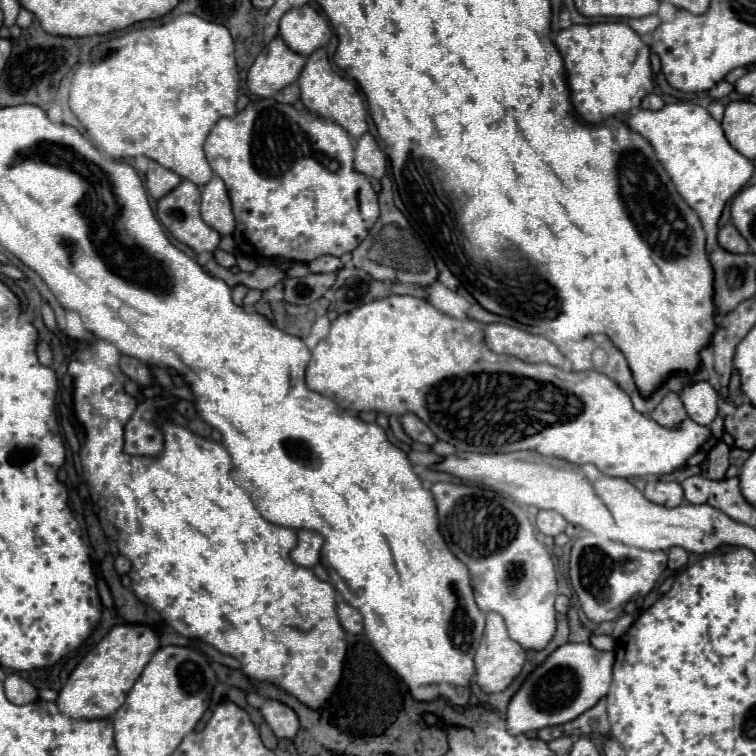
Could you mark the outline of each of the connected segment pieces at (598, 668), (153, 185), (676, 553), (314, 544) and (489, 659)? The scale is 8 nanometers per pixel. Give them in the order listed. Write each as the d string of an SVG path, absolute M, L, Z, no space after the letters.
M566 643L558 647L544 661L544 665L528 675L520 691L512 697L506 713L508 733L520 735L528 731L538 731L542 727L562 725L592 709L602 697L608 695L614 661L614 651L600 651L590 643Z
M150 163L150 167L148 167L148 173L146 173L146 187L148 187L148 193L154 197L154 199L160 199L160 197L164 197L168 191L172 191L172 187L176 187L180 183L180 177L174 173L174 171L170 171L170 169L166 169L166 167L162 167L162 165L158 165L158 163Z
M672 547L672 549L668 551L668 567L670 567L672 571L686 567L686 563L688 563L688 553L686 553L682 547Z
M298 531L298 545L292 551L292 561L302 567L314 567L320 559L324 537L314 531Z
M488 613L486 615L486 631L482 637L482 643L476 651L474 663L476 663L476 683L484 693L502 693L522 671L526 661L526 651L510 639L510 635L506 633L506 625L504 619L496 613Z

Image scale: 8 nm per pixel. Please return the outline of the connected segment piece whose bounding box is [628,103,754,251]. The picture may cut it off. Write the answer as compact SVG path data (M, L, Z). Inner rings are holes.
M672 103L660 111L640 109L630 117L628 125L650 141L658 161L674 181L684 201L698 213L708 237L706 249L712 251L712 247L716 247L718 219L722 209L728 199L732 199L750 181L754 163L736 151L722 133L720 123L704 107L694 103Z

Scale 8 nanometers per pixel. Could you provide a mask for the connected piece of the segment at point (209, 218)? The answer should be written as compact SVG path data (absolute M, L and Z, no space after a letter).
M212 177L208 185L202 187L202 219L220 235L232 235L234 215L228 199L228 191L220 177Z

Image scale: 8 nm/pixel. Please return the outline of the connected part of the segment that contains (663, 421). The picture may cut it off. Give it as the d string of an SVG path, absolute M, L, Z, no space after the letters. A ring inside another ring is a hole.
M668 393L664 397L664 401L660 403L660 407L656 407L656 411L650 413L650 417L662 425L662 427L668 427L668 429L674 429L678 427L688 415L684 411L684 405L680 401L680 397L676 393Z

